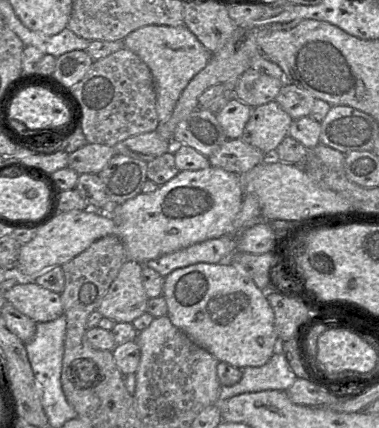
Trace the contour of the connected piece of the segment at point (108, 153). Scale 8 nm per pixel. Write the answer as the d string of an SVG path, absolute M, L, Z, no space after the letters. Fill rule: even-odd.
M87 144L69 154L68 167L80 174L98 174L115 156L113 147Z

